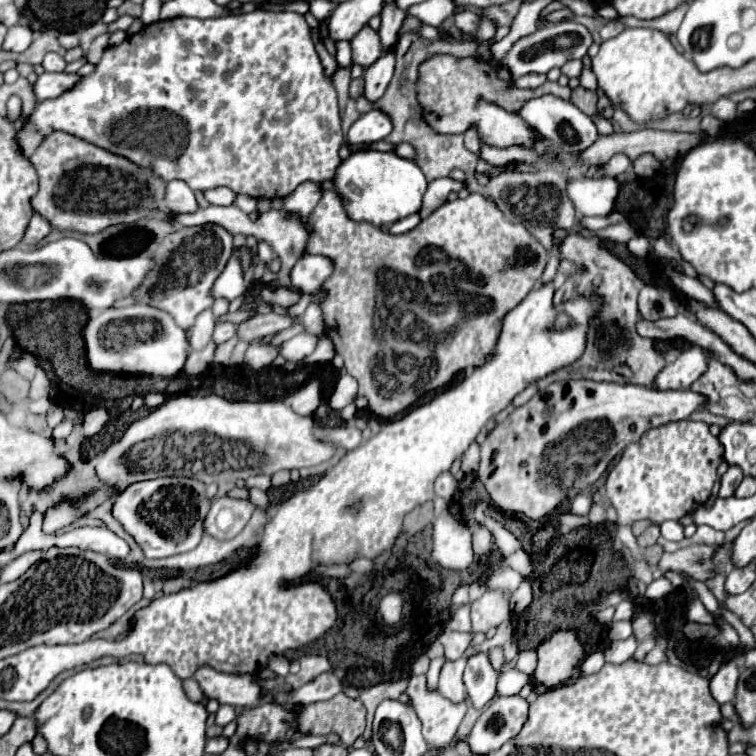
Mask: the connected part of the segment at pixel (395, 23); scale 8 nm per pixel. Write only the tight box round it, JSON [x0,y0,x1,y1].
[379,2,407,50]

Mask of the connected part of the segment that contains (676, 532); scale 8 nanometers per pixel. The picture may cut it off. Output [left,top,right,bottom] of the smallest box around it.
[661,520,683,540]

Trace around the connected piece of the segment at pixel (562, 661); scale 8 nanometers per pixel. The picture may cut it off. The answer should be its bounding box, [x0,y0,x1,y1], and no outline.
[535,636,583,688]

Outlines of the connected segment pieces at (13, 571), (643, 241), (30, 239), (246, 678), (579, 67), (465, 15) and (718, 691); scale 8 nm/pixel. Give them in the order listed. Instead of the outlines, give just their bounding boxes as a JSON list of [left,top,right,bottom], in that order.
[[1,550,43,582],[627,236,651,256],[23,214,53,246],[193,666,259,706],[561,60,583,78],[453,10,479,34],[711,660,739,704]]

